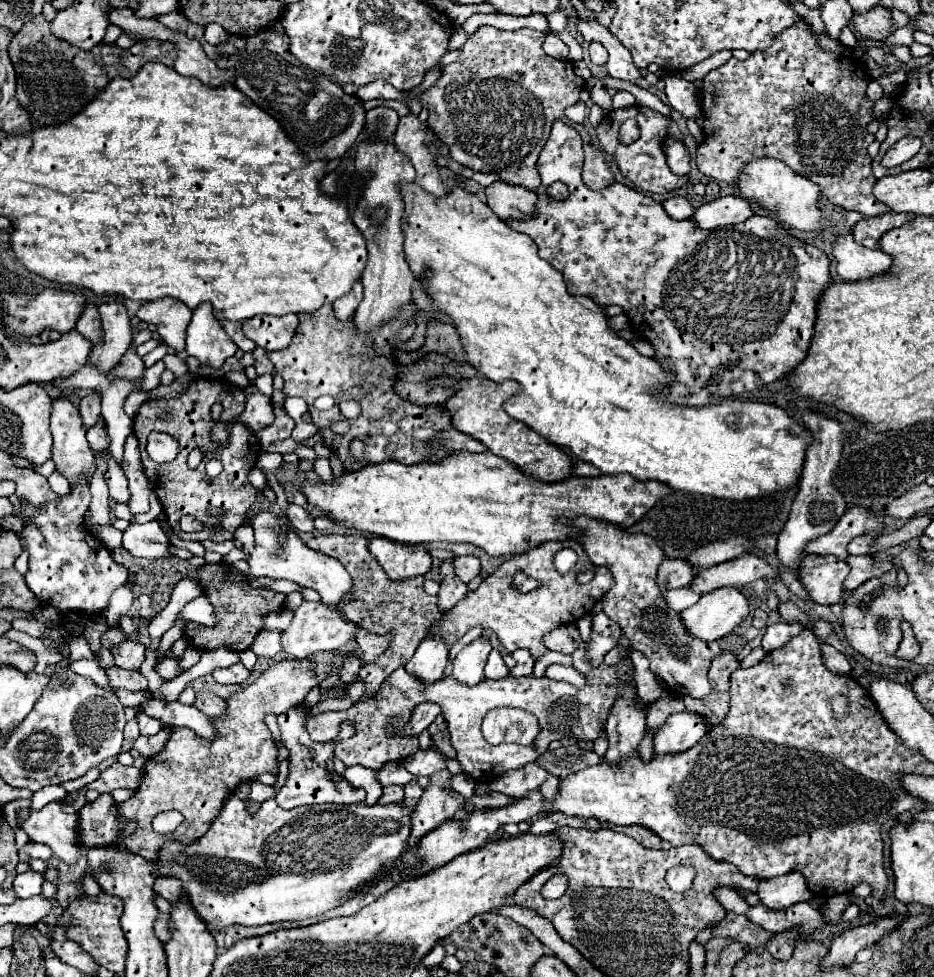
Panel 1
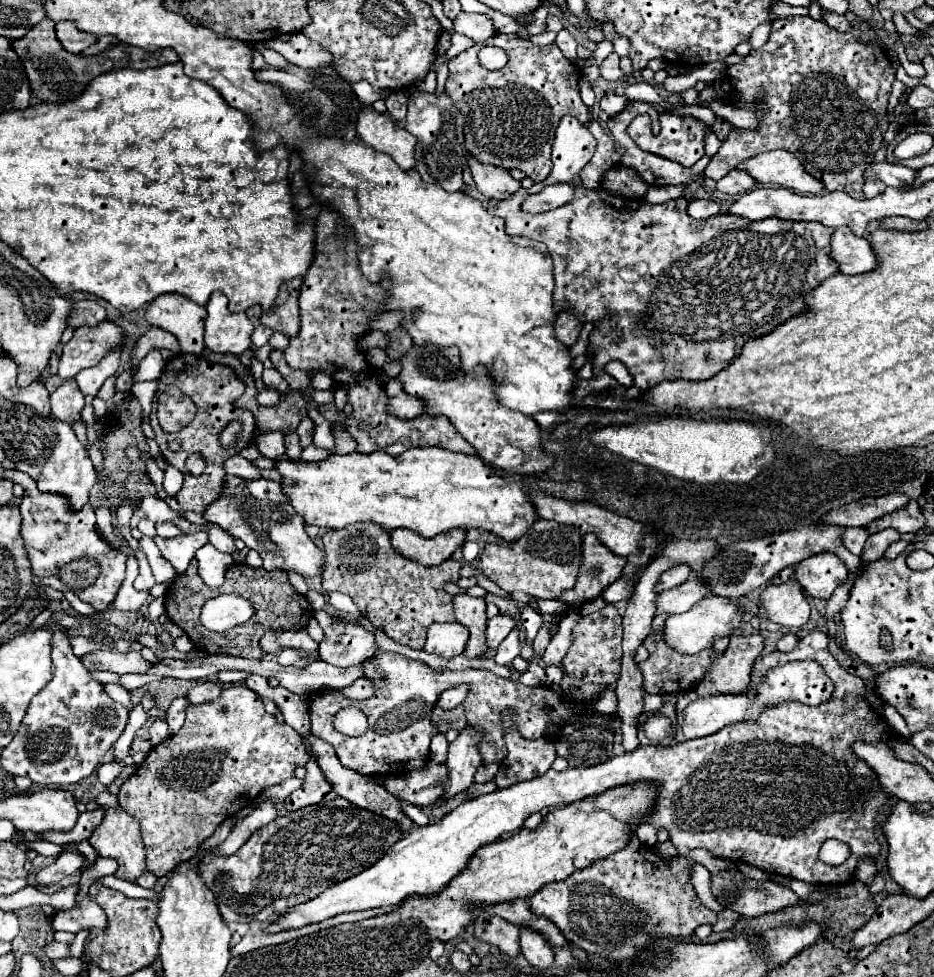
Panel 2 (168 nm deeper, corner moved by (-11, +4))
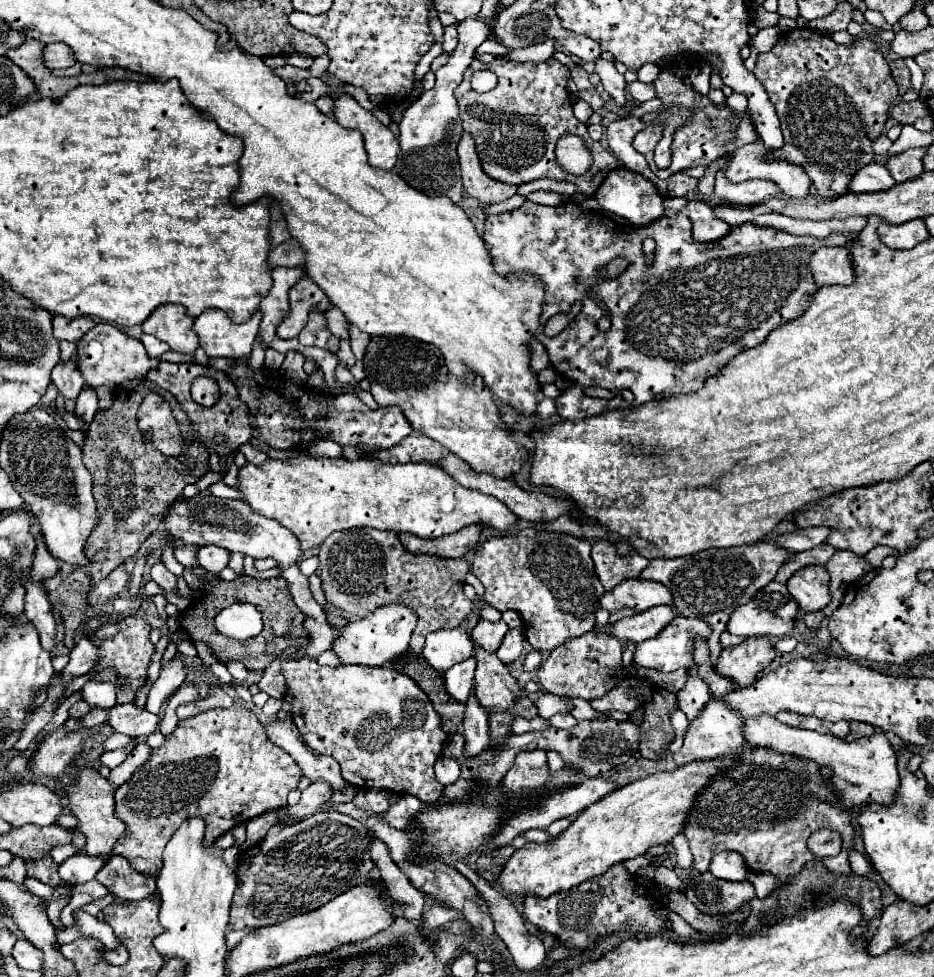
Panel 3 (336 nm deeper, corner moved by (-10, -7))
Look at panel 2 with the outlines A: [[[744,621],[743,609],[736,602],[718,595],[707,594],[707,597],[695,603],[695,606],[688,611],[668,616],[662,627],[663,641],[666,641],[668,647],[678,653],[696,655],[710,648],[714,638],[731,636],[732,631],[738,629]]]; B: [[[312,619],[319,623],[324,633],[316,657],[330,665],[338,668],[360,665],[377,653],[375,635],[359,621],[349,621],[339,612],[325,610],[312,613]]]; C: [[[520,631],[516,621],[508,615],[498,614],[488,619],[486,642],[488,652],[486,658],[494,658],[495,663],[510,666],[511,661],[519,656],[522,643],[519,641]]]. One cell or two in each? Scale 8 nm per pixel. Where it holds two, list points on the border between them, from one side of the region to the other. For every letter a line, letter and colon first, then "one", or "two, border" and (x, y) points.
A: one
B: one
C: two, border (516, 626), (495, 648), (494, 657)

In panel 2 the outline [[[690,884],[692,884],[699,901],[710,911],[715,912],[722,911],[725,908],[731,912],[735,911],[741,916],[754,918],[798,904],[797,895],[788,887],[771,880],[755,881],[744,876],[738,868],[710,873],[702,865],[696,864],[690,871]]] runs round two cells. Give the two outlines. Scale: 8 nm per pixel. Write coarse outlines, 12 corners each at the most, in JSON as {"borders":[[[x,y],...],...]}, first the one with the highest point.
{"borders":[[[696,864],[690,884],[705,907],[722,911],[710,890],[710,871]],[[738,868],[710,873],[723,908],[748,918],[798,904],[788,887]]]}

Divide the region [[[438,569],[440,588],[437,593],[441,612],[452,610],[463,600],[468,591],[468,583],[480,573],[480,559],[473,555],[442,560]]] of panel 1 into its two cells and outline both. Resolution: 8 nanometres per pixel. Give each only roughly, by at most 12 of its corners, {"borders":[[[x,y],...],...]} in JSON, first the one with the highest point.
{"borders":[[[473,555],[454,559],[455,573],[466,584],[480,573]],[[454,559],[442,560],[437,593],[441,612],[463,600],[468,584],[455,573]]]}

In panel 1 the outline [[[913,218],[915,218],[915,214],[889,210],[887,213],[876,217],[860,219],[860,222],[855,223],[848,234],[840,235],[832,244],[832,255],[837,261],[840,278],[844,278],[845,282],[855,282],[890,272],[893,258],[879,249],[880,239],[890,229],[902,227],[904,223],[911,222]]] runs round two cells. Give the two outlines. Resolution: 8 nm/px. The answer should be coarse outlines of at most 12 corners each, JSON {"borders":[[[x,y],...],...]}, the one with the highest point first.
{"borders":[[[889,210],[860,219],[850,232],[857,243],[878,249],[884,233],[915,214]],[[851,232],[832,244],[840,278],[887,274],[892,256],[857,243]]]}

